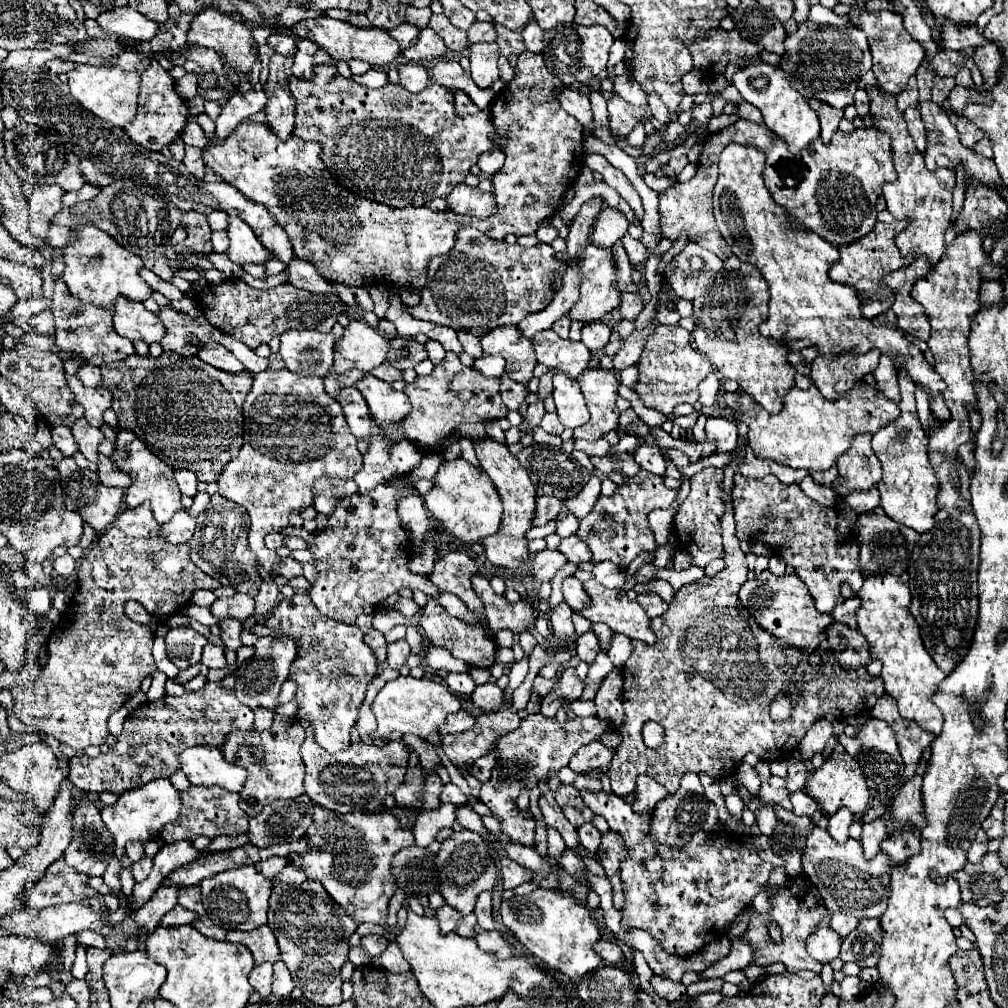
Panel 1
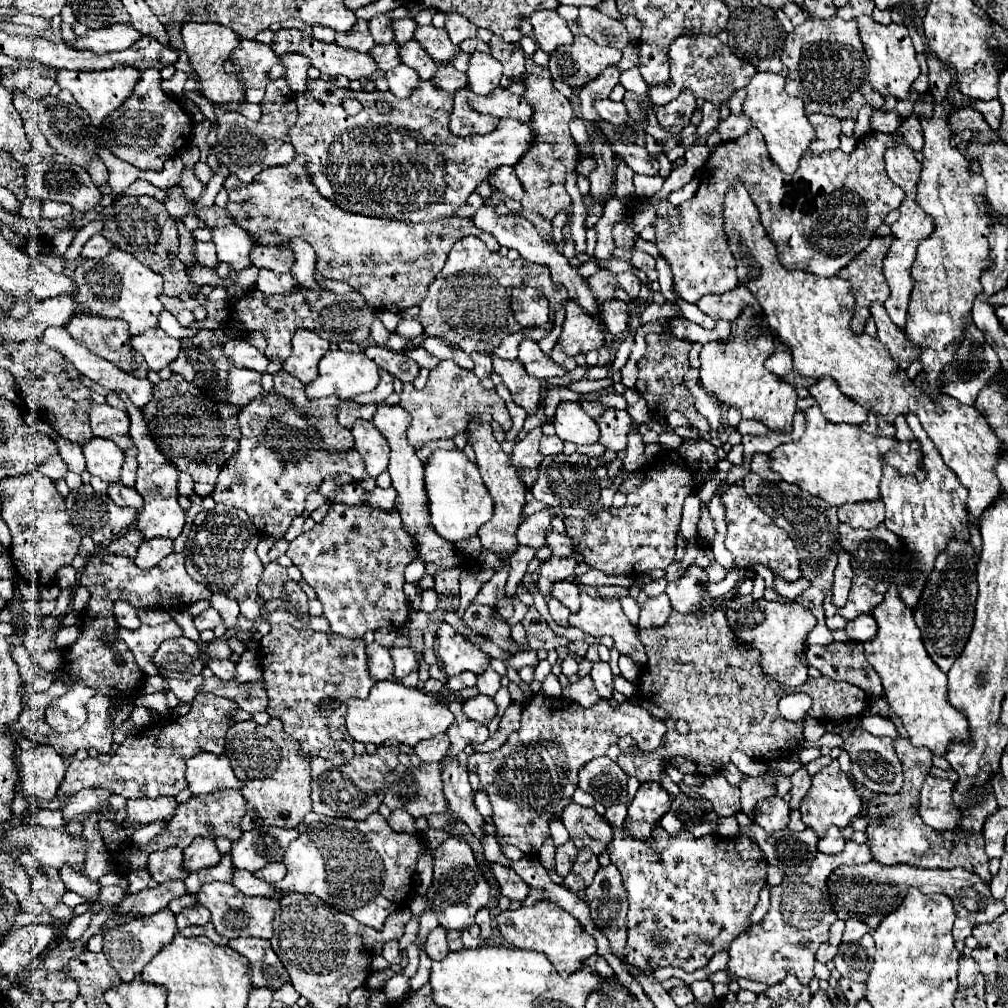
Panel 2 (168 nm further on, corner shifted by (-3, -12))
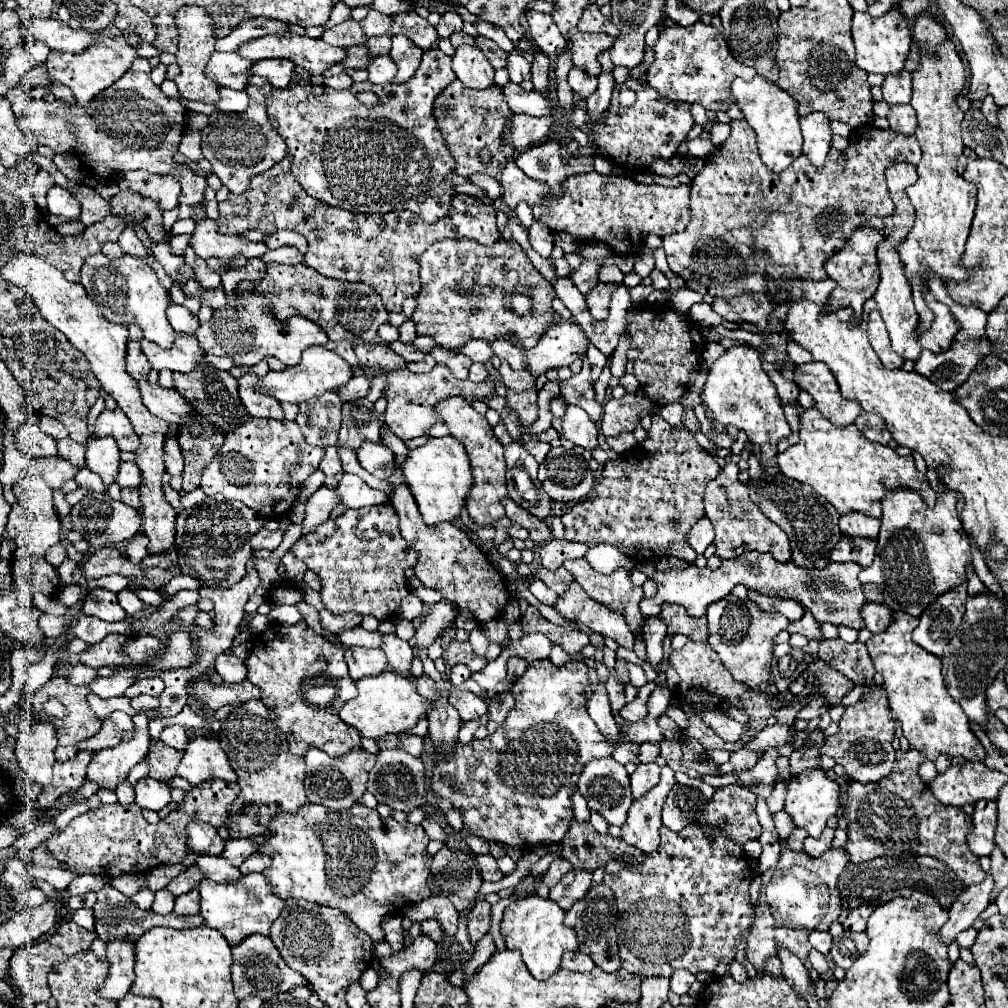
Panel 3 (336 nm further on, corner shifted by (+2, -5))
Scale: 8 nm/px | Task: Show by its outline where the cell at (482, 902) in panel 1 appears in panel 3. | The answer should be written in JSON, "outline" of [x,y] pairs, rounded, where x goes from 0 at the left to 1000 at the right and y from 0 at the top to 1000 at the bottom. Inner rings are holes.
{"outline":[[[476,894],[464,908],[464,928],[468,938],[472,938],[482,928],[484,920],[486,920],[486,896]]]}

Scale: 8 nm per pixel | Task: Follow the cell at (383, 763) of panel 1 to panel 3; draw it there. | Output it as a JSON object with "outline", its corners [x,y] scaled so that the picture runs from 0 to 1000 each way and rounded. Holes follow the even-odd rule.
{"outline":[[[308,741],[302,749],[304,753],[304,791],[308,797],[315,797],[321,799],[329,805],[341,805],[345,801],[349,801],[349,797],[357,795],[359,789],[363,787],[363,775],[365,775],[365,765],[371,761],[373,757],[373,749],[353,743],[353,745],[345,745],[345,749],[341,751],[325,751],[321,745]]]}

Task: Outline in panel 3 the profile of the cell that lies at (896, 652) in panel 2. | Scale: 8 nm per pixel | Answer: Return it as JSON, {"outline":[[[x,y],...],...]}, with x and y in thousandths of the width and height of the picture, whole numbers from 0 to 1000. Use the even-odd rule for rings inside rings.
{"outline":[[[891,606],[885,608],[883,622],[871,630],[865,630],[859,638],[869,666],[877,672],[883,703],[889,707],[897,731],[903,735],[903,741],[915,745],[923,755],[927,755],[933,747],[942,751],[956,751],[958,755],[974,755],[978,745],[962,723],[962,715],[954,701],[946,697],[946,693],[938,688],[933,668],[933,654],[925,648],[919,648],[905,636],[905,626],[909,622],[909,612]]]}

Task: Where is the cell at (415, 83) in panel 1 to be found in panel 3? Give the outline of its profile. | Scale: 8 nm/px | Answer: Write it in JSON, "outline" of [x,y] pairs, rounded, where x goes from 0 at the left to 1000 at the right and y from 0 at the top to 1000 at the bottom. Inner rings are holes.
{"outline":[[[379,55],[377,59],[369,59],[369,63],[365,66],[365,72],[367,72],[369,82],[385,84],[393,76],[393,63],[389,63],[387,55]]]}

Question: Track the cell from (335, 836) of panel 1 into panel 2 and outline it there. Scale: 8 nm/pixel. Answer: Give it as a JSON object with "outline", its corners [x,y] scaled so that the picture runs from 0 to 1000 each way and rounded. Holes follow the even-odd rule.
{"outline":[[[307,806],[303,813],[295,819],[297,829],[287,837],[281,847],[281,857],[285,859],[285,867],[279,875],[271,877],[279,889],[295,885],[295,887],[311,887],[324,895],[326,899],[338,903],[340,907],[350,909],[354,915],[378,923],[384,909],[402,899],[410,885],[410,869],[416,849],[420,847],[420,839],[412,827],[392,825],[376,806],[366,808],[362,813],[348,812],[326,812],[313,806]]]}

